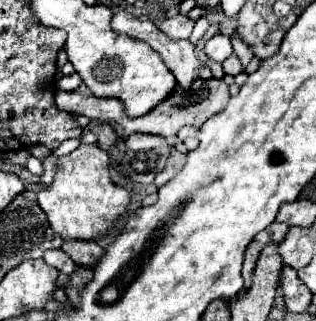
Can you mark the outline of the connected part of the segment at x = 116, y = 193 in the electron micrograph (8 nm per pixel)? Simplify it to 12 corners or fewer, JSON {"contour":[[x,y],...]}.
{"contour":[[78,146],[38,192],[52,230],[94,240],[130,204],[110,156]]}

